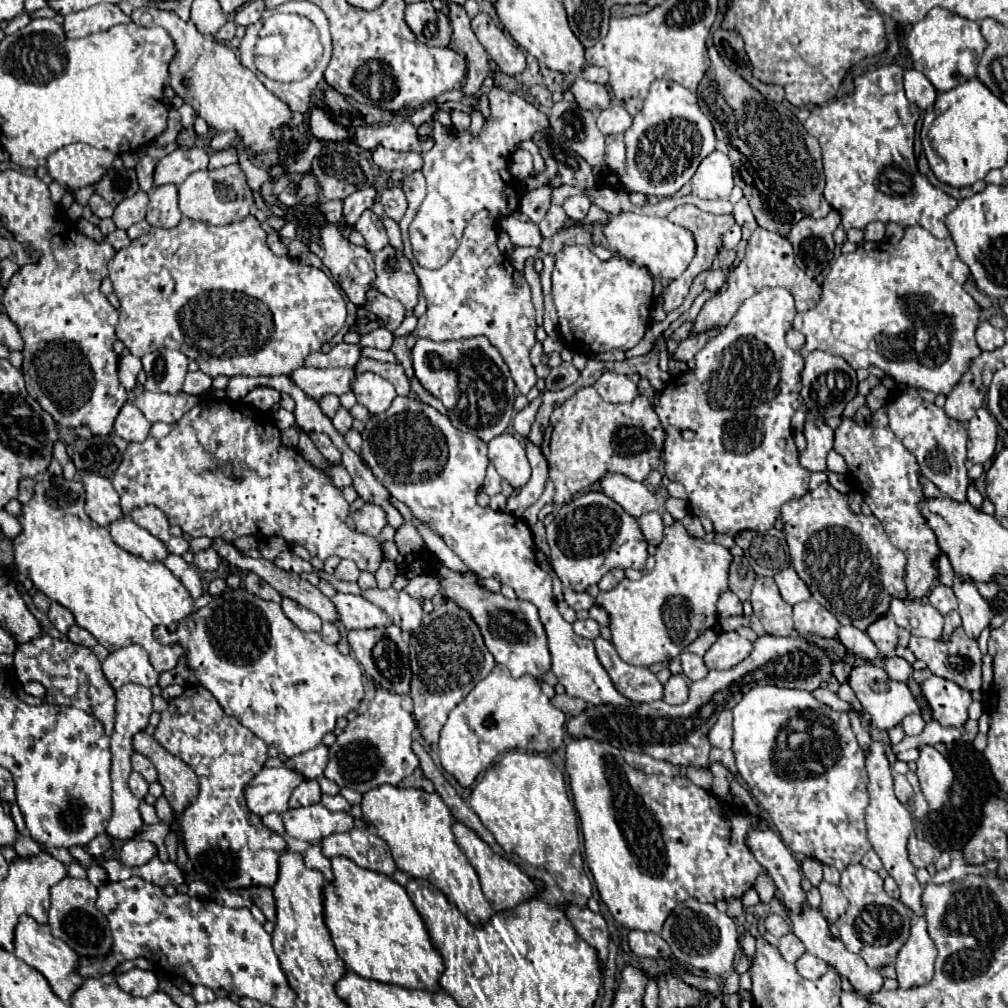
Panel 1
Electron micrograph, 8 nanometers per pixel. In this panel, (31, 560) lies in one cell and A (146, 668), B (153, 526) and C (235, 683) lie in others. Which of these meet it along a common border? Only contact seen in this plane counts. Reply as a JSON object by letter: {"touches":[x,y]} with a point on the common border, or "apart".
{"A":{"touches":[143,649]},"B":"apart","C":{"touches":[170,632]}}

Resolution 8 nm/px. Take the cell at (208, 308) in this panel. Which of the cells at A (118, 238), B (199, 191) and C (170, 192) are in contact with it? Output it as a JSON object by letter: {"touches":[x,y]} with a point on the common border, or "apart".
{"A":{"touches":[124,247]},"B":{"touches":[213,224]},"C":{"touches":[168,228]}}

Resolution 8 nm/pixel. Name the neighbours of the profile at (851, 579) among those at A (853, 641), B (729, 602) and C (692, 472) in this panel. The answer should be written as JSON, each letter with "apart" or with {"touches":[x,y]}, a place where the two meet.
{"A":{"touches":[854,626]},"B":"apart","C":{"touches":[793,499]}}

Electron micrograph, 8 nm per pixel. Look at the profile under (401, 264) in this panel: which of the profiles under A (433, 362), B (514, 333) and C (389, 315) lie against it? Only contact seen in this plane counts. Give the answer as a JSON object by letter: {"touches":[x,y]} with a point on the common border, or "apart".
{"A":"apart","B":{"touches":[417,279]},"C":{"touches":[390,297]}}

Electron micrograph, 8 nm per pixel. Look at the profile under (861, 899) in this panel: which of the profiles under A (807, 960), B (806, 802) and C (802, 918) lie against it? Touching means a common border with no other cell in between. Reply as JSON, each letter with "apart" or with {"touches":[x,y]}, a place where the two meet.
{"A":"apart","B":{"touches":[850,865]},"C":{"touches":[856,953]}}

